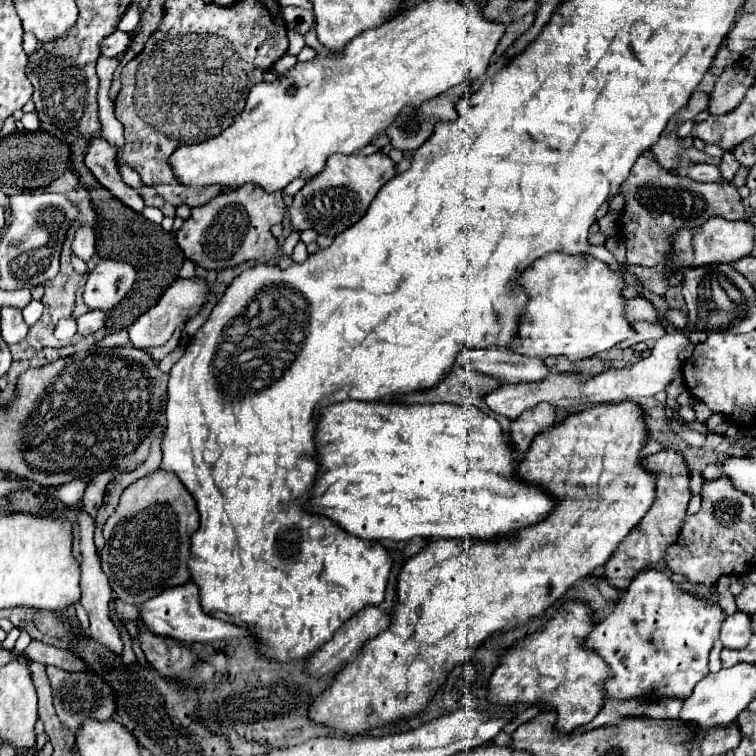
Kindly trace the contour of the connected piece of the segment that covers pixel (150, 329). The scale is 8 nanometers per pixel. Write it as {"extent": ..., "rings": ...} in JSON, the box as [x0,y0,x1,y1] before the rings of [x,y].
{"extent":[129,278,211,350],"rings":[[[179,278],[179,280],[175,280],[167,288],[167,292],[161,296],[161,300],[151,310],[147,310],[143,316],[139,316],[133,322],[133,326],[129,328],[129,336],[131,336],[133,346],[147,350],[147,348],[165,344],[171,338],[171,334],[175,332],[175,328],[189,322],[193,316],[197,316],[201,312],[201,308],[207,304],[209,296],[211,296],[211,286],[203,278]]]}

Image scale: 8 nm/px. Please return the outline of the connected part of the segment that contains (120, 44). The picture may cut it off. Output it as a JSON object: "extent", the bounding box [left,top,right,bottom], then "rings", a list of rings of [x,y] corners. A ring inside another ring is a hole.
{"extent":[101,30,133,56],"rings":[[[115,30],[113,34],[109,34],[109,36],[103,40],[103,44],[101,44],[101,54],[105,54],[105,56],[121,56],[125,50],[129,50],[131,40],[133,40],[133,34]]]}

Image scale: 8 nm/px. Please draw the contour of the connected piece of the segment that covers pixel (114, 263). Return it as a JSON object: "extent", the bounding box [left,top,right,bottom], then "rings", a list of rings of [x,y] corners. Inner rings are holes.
{"extent":[83,260,137,310],"rings":[[[101,260],[87,276],[83,302],[89,310],[111,310],[121,302],[137,280],[137,270],[119,260]]]}

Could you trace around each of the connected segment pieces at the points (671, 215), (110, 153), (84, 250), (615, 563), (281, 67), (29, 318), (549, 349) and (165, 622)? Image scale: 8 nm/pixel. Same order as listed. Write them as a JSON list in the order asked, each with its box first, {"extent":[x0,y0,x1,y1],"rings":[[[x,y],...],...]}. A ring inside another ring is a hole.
[{"extent":[621,150,745,266],"rings":[[[649,150],[637,158],[631,176],[621,186],[621,192],[627,198],[621,218],[621,240],[627,246],[627,264],[657,266],[667,262],[671,234],[683,228],[695,230],[695,226],[701,226],[711,216],[745,220],[745,206],[733,182],[701,184],[687,176],[677,176],[663,170]]]},{"extent":[85,134,143,212],"rings":[[[95,134],[93,142],[89,144],[87,156],[85,156],[85,166],[93,172],[93,176],[99,180],[101,186],[105,186],[115,198],[119,198],[123,204],[133,208],[135,212],[143,210],[143,198],[121,180],[117,162],[115,162],[115,146],[109,144],[103,134]]]},{"extent":[73,228,95,262],"rings":[[[91,228],[77,230],[73,240],[73,254],[85,262],[95,254],[95,232]]]},{"extent":[603,450,691,588],"rings":[[[663,450],[659,454],[643,458],[643,466],[651,472],[657,472],[657,476],[659,476],[657,478],[657,498],[655,498],[651,510],[647,512],[647,516],[627,534],[627,538],[617,546],[617,550],[605,564],[603,576],[607,576],[607,580],[617,588],[627,588],[631,584],[631,578],[635,578],[635,574],[639,574],[639,570],[647,570],[665,558],[667,548],[673,546],[675,540],[679,540],[679,532],[685,522],[687,506],[691,500],[691,490],[689,490],[691,472],[687,470],[687,460],[683,458],[683,454],[679,454],[675,450]]]},{"extent":[274,52,297,74],"rings":[[[287,52],[275,63],[274,68],[279,74],[284,74],[288,72],[296,62],[297,57]]]},{"extent":[23,300,43,326],"rings":[[[31,300],[25,308],[23,308],[23,318],[27,322],[27,326],[33,326],[43,314],[43,304],[39,300]]]},{"extent":[511,252,635,360],"rings":[[[553,252],[533,262],[519,282],[531,296],[519,320],[517,334],[521,340],[511,350],[523,356],[547,358],[563,354],[569,360],[581,360],[635,336],[635,328],[625,316],[625,274],[613,270],[603,260],[589,254]]]},{"extent":[139,582,253,644],"rings":[[[187,582],[183,586],[175,586],[171,590],[163,590],[163,594],[157,594],[155,598],[151,598],[149,602],[145,602],[141,606],[139,616],[153,634],[177,638],[183,644],[253,636],[253,630],[249,630],[249,628],[235,626],[235,624],[229,624],[229,622],[223,622],[223,620],[217,620],[217,618],[205,614],[201,608],[201,602],[199,602],[199,588],[193,582]]]}]

